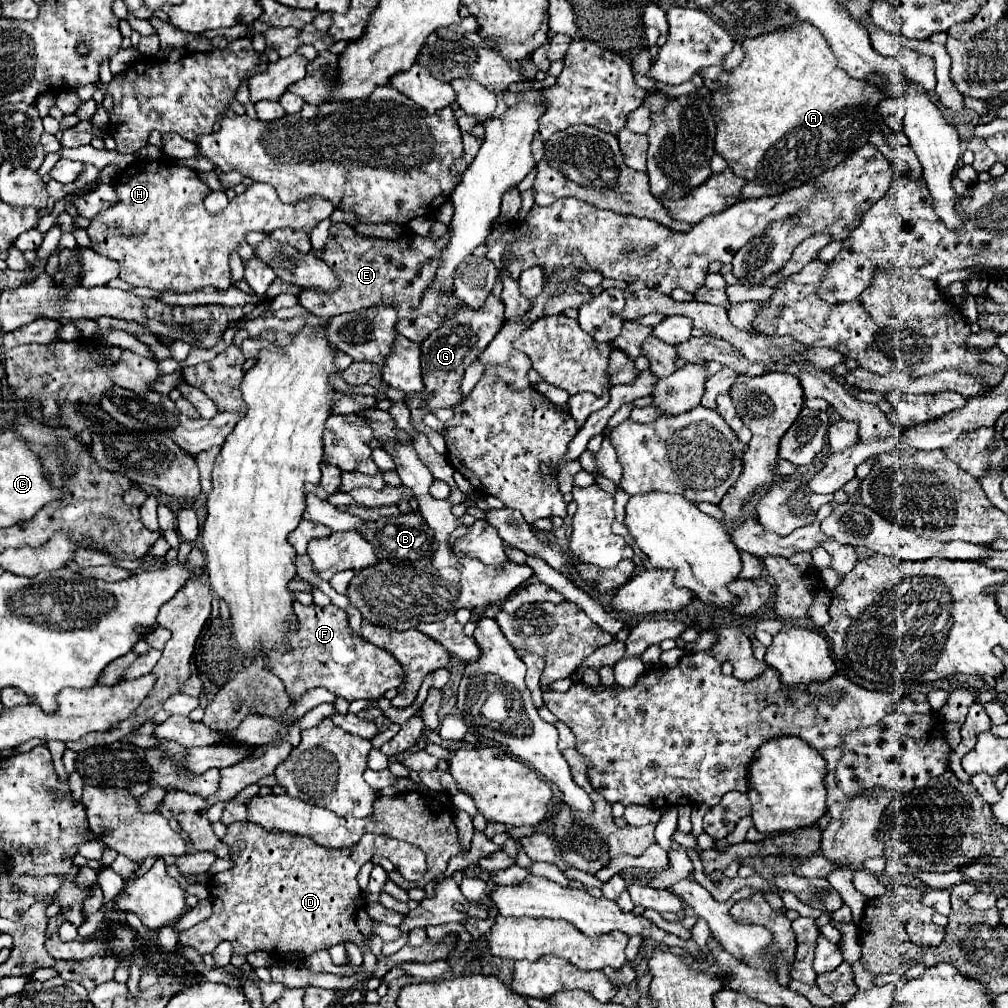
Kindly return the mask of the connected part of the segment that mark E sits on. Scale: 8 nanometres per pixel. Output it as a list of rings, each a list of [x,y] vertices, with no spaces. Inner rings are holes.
[[[331,225],[329,229],[329,239],[327,239],[327,249],[323,250],[323,261],[335,270],[333,271],[341,283],[341,289],[327,293],[327,291],[315,291],[315,289],[303,289],[299,295],[299,303],[313,315],[319,317],[335,317],[375,305],[391,305],[397,311],[397,323],[395,329],[403,337],[421,343],[433,333],[445,319],[447,313],[453,311],[457,305],[465,307],[465,301],[459,297],[451,297],[441,301],[435,313],[431,315],[421,315],[415,313],[421,303],[423,293],[435,281],[435,273],[441,265],[441,251],[445,249],[449,241],[449,233],[441,235],[439,239],[433,237],[419,237],[419,235],[405,235],[399,239],[375,239],[375,237],[365,237],[359,235],[353,227],[349,225]]]

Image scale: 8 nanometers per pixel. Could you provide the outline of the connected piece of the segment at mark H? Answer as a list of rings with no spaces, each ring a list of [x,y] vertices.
[[[137,159],[133,165],[129,165],[117,175],[113,187],[119,197],[117,203],[101,211],[95,219],[91,219],[91,225],[87,227],[91,249],[97,251],[99,255],[117,261],[121,265],[119,279],[123,279],[125,283],[133,287],[149,287],[155,291],[175,289],[179,293],[187,293],[193,289],[201,289],[205,285],[227,289],[231,287],[229,255],[231,251],[237,249],[239,241],[245,239],[247,231],[271,233],[279,227],[281,229],[291,227],[309,233],[319,221],[327,219],[335,211],[333,203],[319,195],[301,199],[297,203],[281,203],[277,199],[275,187],[267,183],[253,183],[251,187],[247,187],[245,193],[237,195],[221,213],[211,215],[203,205],[203,199],[209,195],[209,187],[197,177],[197,173],[185,165],[177,165],[161,159],[159,161]]]

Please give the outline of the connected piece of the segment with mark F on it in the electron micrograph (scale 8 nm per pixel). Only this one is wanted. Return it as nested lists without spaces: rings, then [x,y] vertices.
[[[295,601],[293,613],[299,625],[295,627],[299,647],[291,647],[285,653],[271,651],[267,655],[267,667],[283,681],[285,693],[291,701],[297,701],[301,695],[315,687],[325,687],[349,703],[357,699],[377,699],[403,682],[401,663],[389,651],[379,649],[377,645],[365,641],[361,635],[353,633],[343,609],[335,605],[305,607]]]

